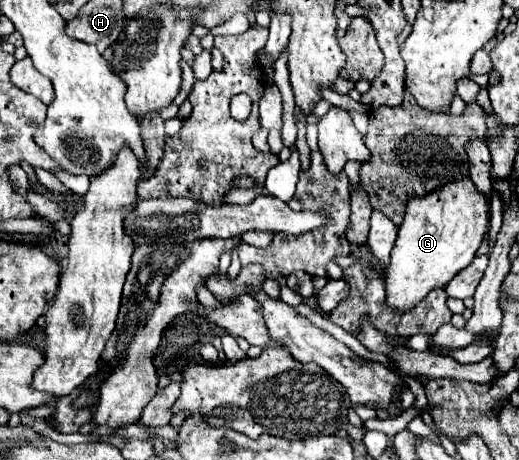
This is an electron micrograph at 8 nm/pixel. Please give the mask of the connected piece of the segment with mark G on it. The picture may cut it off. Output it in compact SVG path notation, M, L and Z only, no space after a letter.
M457 181L457 185L445 185L445 189L435 189L433 193L425 197L415 197L409 201L409 209L405 215L403 225L399 227L399 235L395 241L395 247L391 249L391 263L385 269L385 289L387 289L387 307L395 309L399 313L405 313L413 309L429 291L437 287L447 287L447 283L471 261L475 259L475 253L483 241L483 235L487 231L489 221L489 207L487 197L477 193L473 181Z

